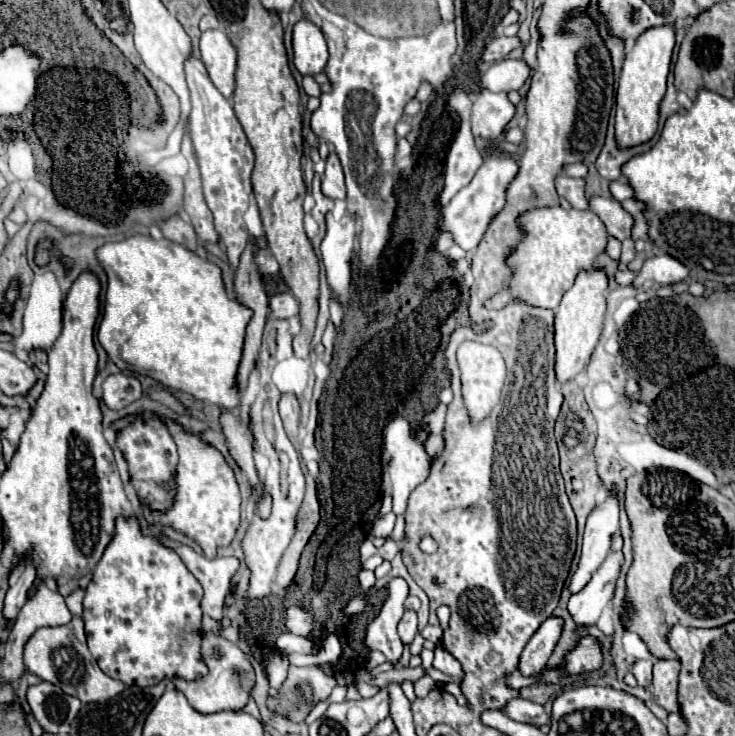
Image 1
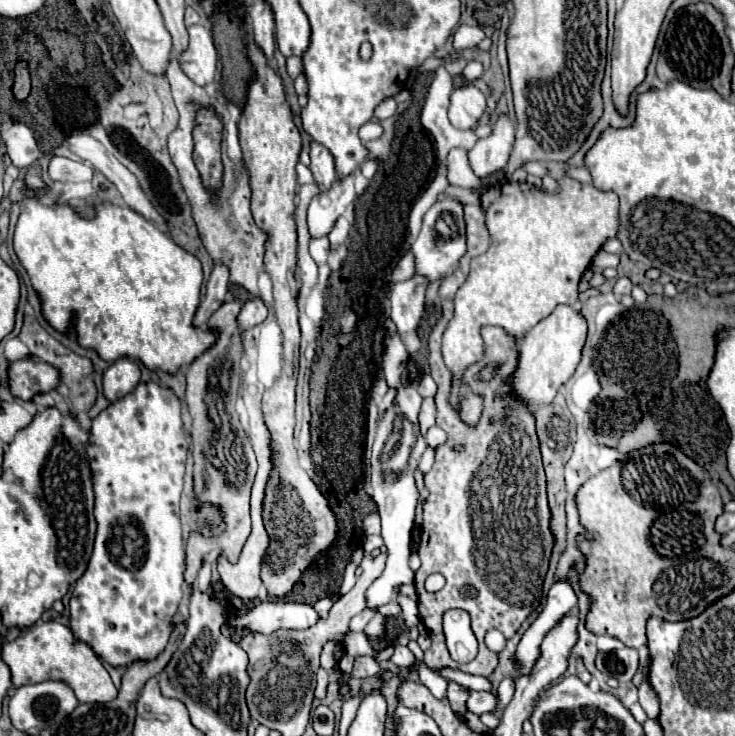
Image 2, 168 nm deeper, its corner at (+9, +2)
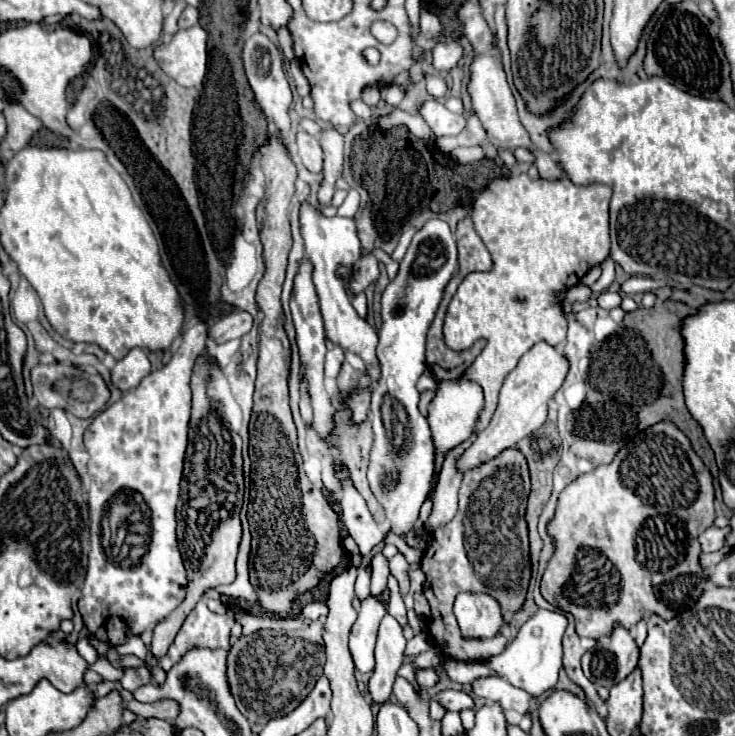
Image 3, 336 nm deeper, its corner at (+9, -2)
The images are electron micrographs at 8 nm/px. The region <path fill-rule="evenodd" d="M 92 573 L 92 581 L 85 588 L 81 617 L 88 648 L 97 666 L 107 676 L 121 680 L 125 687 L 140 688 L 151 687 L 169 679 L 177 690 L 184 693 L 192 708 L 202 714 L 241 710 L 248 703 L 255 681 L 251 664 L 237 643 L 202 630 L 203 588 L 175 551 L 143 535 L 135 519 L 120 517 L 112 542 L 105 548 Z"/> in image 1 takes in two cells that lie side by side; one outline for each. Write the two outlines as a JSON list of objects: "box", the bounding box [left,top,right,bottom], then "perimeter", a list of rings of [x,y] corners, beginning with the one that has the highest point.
[{"box":[83,519,208,687],"perimeter":[[[135,519],[116,522],[112,542],[105,548],[100,562],[92,571],[93,578],[85,588],[83,598],[84,628],[87,645],[97,666],[110,678],[121,680],[125,687],[151,687],[169,679],[184,679],[185,682],[200,680],[208,672],[202,654],[201,598],[203,588],[175,551],[164,547],[160,541],[143,535]]]},{"box":[171,633,255,714],"perimeter":[[[213,633],[204,634],[201,649],[205,665],[208,665],[206,675],[195,682],[175,679],[171,684],[184,693],[194,710],[202,714],[212,714],[220,710],[241,710],[248,703],[255,681],[255,673],[247,656],[237,646],[237,643],[225,640]]]}]

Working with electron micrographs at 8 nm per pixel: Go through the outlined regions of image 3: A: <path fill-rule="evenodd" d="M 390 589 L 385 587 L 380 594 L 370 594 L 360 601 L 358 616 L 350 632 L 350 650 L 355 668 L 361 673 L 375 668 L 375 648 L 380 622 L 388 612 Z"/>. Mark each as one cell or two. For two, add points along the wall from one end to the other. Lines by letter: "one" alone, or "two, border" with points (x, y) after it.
A: one

